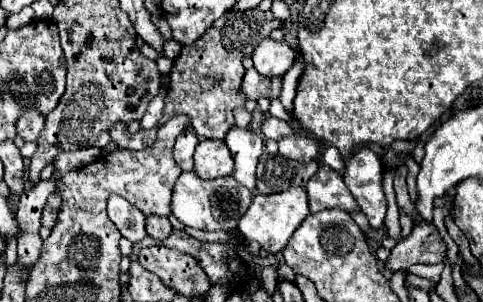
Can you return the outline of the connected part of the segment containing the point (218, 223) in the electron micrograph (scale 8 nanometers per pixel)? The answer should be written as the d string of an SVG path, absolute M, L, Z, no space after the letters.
M194 171L182 173L172 189L172 213L174 217L194 229L206 229L206 231L218 231L218 229L236 229L236 221L246 213L246 209L252 203L252 193L244 189L236 179L220 177L212 181L200 179Z

